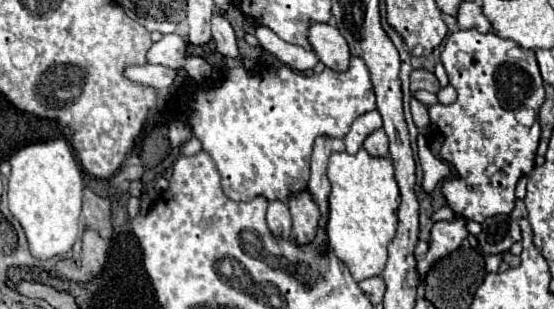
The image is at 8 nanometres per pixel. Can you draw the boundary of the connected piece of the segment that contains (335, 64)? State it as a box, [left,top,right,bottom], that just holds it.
[308,23,350,71]

